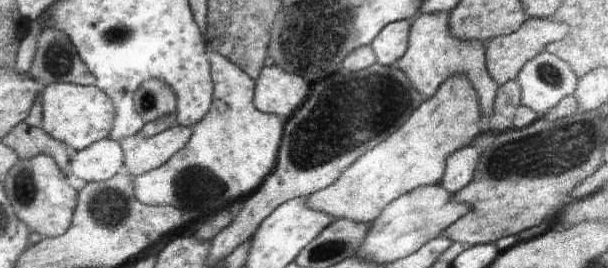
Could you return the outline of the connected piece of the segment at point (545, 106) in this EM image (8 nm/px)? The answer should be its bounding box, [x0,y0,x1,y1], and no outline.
[516,51,578,116]

